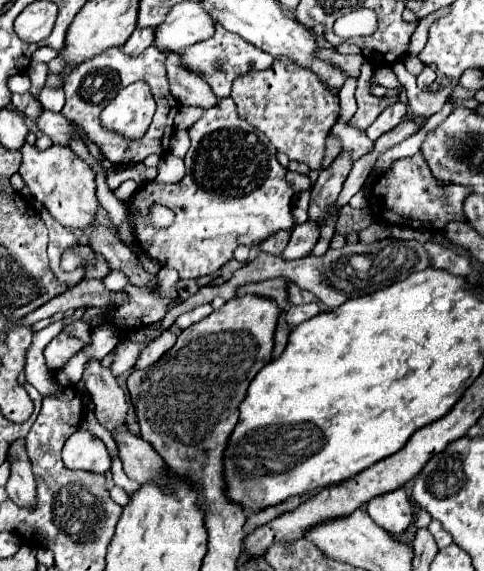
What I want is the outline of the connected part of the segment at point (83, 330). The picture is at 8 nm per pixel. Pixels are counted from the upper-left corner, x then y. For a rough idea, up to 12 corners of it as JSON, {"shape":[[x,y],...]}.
{"shape":[[84,322],[66,324],[64,332],[80,338],[84,346],[92,344],[90,326]]}

